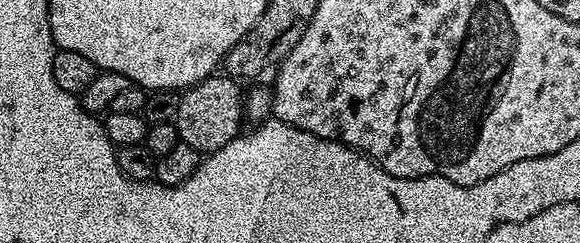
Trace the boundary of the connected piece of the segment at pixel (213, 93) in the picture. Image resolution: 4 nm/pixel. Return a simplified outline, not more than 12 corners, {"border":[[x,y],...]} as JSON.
{"border":[[214,73],[181,95],[177,138],[223,149],[242,130],[242,84]]}

